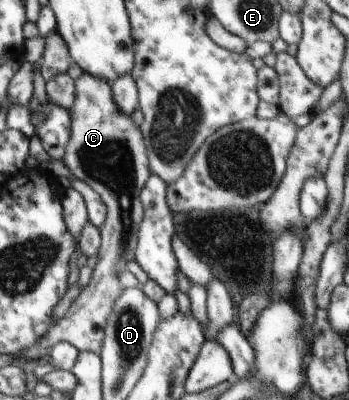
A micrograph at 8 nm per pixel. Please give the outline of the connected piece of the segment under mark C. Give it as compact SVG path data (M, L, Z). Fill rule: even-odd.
M82 73L79 78L74 80L75 87L75 102L69 110L70 124L70 139L66 146L63 162L79 180L86 182L99 196L103 199L107 207L105 222L100 229L101 246L98 252L98 262L92 270L89 283L84 286L76 300L73 301L71 307L66 312L66 315L60 319L57 324L52 326L37 343L27 347L16 356L22 356L25 359L24 366L30 361L41 358L47 354L47 351L55 343L61 341L70 342L78 352L91 351L95 354L100 354L102 342L104 341L104 328L108 321L108 316L111 314L114 302L121 296L124 291L119 282L119 274L130 269L130 264L135 258L135 249L138 245L138 230L144 219L144 208L140 199L140 194L144 184L150 177L152 172L148 167L148 156L146 146L143 142L143 135L140 127L136 126L131 117L128 117L115 106L111 84L106 80L97 78L89 73Z

